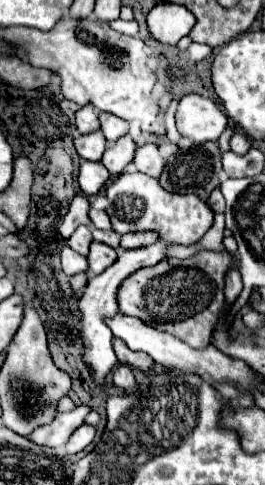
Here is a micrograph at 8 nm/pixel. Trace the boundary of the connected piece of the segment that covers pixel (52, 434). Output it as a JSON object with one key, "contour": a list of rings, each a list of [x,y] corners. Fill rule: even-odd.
{"contour":[[[79,404],[69,414],[67,412],[65,414],[57,414],[51,424],[37,428],[29,438],[35,444],[41,444],[41,446],[61,448],[61,446],[67,444],[67,438],[71,438],[71,432],[75,432],[85,422],[85,416],[89,412],[91,412],[89,404]]]}

